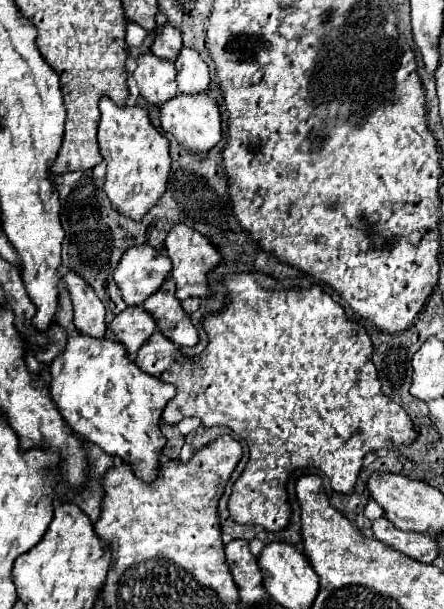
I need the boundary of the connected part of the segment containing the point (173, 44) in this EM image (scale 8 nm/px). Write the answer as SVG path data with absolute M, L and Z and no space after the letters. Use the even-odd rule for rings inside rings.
M161 22L155 30L151 52L157 54L159 58L173 60L173 58L177 58L181 46L183 46L183 42L181 42L177 26L173 26L171 22Z

